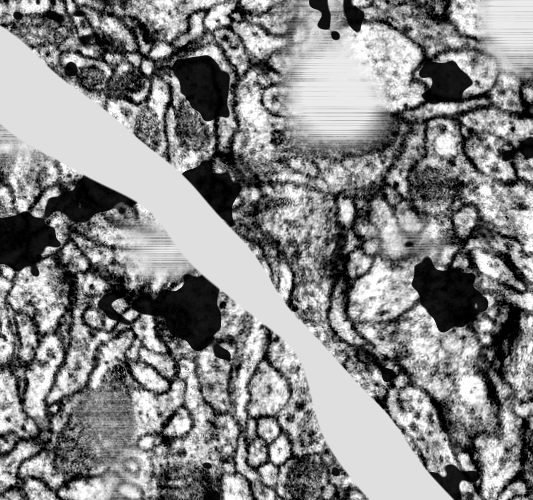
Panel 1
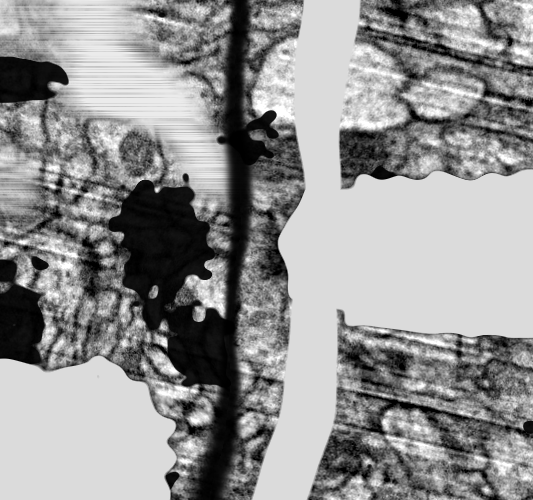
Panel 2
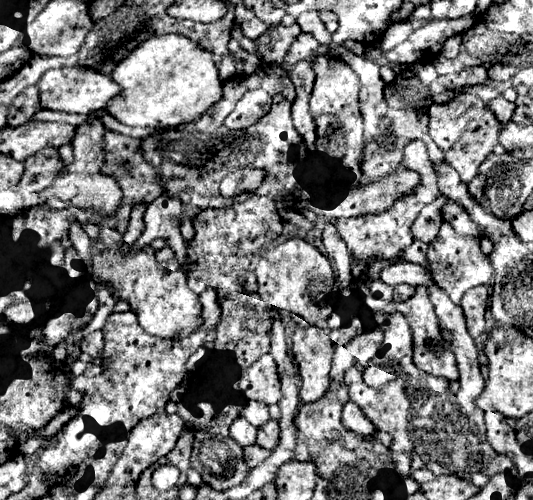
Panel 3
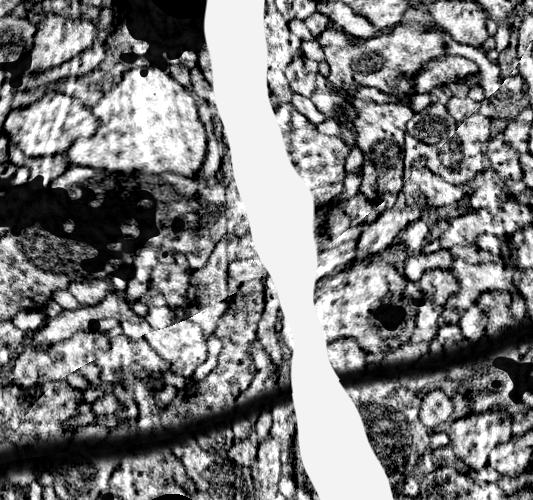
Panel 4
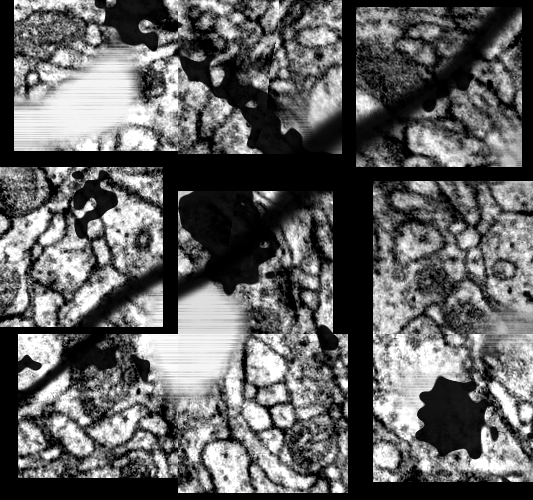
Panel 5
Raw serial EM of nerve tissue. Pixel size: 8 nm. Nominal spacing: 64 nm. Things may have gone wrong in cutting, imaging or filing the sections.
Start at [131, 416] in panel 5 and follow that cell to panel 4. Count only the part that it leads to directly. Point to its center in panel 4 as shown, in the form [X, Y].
[474, 438]

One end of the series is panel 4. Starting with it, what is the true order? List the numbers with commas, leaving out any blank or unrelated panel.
4, 2, 1, 3, 5

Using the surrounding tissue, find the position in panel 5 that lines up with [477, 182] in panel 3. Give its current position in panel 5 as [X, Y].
[44, 185]

